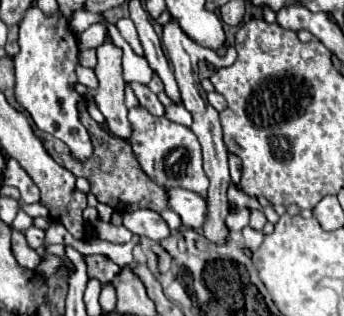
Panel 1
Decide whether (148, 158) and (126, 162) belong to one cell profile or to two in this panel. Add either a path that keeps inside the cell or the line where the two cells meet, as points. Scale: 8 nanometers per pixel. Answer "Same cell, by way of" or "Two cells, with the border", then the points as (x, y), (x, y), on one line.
Two cells, with the border (128, 141), (143, 172), (151, 180), (156, 181), (157, 184), (164, 186), (166, 189)

